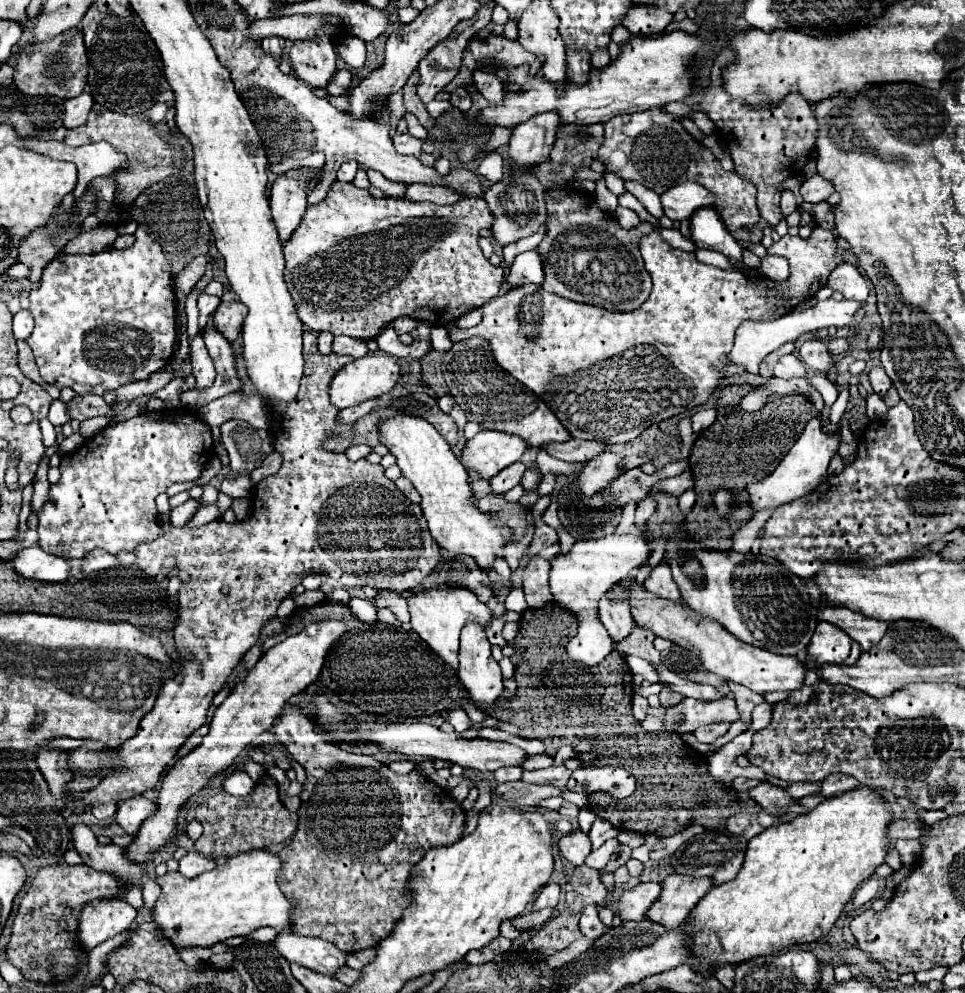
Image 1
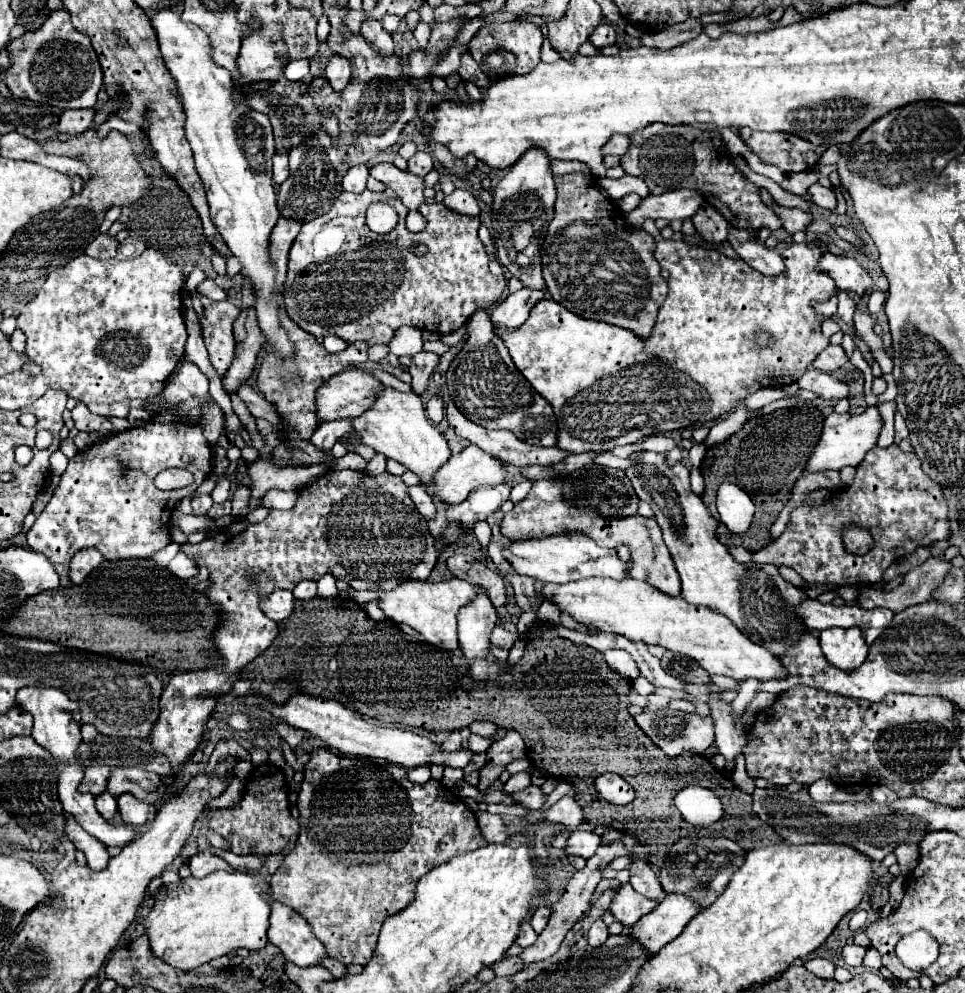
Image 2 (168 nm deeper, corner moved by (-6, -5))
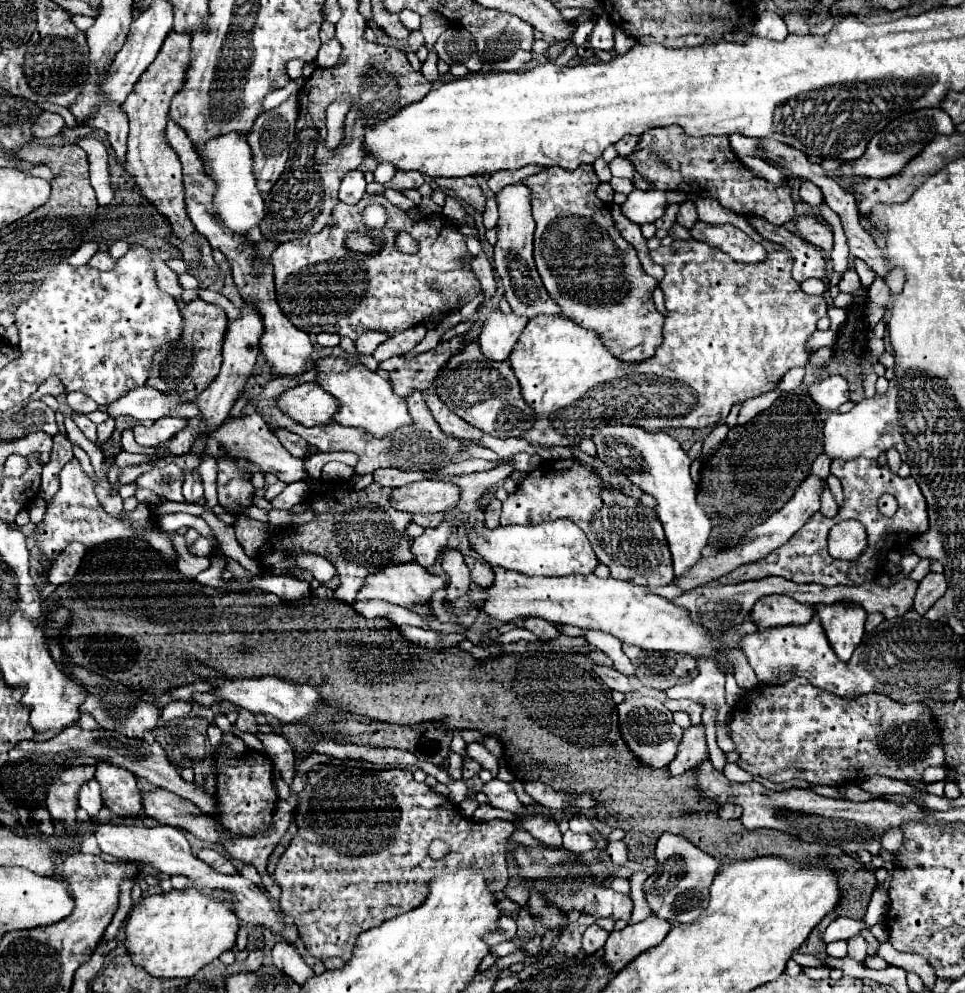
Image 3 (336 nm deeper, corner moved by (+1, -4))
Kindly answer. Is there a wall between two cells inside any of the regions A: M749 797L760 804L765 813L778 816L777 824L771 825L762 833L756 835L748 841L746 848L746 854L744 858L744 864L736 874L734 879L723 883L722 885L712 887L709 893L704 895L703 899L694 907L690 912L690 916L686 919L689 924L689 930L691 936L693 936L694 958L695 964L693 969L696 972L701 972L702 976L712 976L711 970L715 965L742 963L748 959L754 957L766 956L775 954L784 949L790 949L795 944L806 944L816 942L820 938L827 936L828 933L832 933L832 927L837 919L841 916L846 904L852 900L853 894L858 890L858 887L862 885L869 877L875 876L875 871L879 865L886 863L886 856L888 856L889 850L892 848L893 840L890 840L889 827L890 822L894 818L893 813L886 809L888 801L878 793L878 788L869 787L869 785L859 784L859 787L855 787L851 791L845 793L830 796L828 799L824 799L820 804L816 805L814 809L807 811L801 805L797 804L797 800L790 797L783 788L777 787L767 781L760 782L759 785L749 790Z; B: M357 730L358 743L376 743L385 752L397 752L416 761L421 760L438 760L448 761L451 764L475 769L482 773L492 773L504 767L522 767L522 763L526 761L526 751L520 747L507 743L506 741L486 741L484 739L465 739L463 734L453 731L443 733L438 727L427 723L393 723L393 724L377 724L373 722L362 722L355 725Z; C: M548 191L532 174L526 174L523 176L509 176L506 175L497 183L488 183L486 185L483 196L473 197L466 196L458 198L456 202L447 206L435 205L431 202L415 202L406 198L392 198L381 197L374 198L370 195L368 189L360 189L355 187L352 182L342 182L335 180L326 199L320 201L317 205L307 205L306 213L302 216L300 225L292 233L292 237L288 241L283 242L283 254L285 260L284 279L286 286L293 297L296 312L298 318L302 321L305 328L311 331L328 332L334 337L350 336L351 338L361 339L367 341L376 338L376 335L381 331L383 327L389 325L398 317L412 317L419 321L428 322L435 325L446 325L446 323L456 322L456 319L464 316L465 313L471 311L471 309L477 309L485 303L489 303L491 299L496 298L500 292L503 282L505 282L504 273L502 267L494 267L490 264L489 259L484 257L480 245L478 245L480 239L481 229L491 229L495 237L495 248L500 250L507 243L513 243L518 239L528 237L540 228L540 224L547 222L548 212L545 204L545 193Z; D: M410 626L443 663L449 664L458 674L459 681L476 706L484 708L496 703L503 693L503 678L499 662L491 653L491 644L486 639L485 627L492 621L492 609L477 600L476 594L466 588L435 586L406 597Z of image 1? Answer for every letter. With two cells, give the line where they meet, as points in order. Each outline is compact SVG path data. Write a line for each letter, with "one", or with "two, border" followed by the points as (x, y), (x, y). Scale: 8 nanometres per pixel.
A: two, border (807, 812), (787, 822), (779, 822), (777, 824)
B: one
C: two, border (483, 195), (483, 199), (494, 218), (491, 228)
D: two, border (483, 628), (477, 623), (469, 622), (460, 631), (458, 638), (458, 666), (456, 670)

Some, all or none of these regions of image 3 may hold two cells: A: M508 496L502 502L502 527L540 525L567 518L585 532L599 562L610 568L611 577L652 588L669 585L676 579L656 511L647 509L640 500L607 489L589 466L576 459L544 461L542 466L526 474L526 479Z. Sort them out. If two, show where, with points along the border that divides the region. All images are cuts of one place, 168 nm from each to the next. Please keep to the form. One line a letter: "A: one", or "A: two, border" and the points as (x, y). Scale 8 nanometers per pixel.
A: one

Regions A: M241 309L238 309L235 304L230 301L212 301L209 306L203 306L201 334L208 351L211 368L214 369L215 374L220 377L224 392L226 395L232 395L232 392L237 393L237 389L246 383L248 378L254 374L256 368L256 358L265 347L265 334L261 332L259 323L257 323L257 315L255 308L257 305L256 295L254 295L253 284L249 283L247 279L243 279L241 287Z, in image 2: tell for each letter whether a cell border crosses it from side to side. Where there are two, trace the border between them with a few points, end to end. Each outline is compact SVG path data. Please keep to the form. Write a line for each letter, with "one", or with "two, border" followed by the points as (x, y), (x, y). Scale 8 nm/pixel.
A: two, border (241, 309), (232, 324), (235, 340), (234, 355), (221, 379)

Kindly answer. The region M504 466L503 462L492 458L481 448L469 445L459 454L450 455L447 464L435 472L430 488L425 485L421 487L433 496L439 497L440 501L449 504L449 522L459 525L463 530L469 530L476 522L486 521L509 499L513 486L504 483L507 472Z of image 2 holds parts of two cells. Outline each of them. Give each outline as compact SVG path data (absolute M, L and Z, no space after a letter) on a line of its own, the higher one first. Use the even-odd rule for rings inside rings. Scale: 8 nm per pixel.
M469 445L459 454L450 455L447 464L444 464L443 468L435 472L430 488L425 487L425 485L421 485L421 487L433 496L439 497L439 500L445 504L460 504L460 502L466 500L466 497L472 491L478 488L504 483L507 472L504 466L503 462L492 458L487 452L482 451L481 448Z
M505 483L482 487L471 492L464 502L449 505L447 519L463 530L472 529L476 522L486 521L491 514L500 510L509 499L512 485Z

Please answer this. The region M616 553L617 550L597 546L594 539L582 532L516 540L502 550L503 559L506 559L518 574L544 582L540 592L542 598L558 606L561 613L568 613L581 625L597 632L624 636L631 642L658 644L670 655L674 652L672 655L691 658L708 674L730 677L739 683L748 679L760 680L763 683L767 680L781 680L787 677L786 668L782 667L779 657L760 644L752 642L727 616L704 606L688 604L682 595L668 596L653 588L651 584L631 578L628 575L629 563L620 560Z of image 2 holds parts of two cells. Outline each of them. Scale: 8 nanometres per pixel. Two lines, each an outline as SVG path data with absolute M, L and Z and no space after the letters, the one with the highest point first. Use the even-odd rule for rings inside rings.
M582 532L516 540L502 550L503 559L506 559L518 574L557 584L567 584L590 577L608 577L616 580L626 578L629 576L629 563L620 560L616 553L617 550L597 546L594 539Z
M630 575L622 580L608 577L590 577L587 579L575 580L567 584L544 582L542 598L558 606L561 613L568 613L579 624L590 627L597 632L607 634L618 634L628 638L631 642L642 642L646 645L658 644L661 648L671 652L672 655L683 655L691 658L708 674L722 675L737 680L739 683L748 679L760 680L781 680L787 677L786 668L782 667L779 657L773 655L760 644L752 642L750 638L742 634L737 626L724 614L715 612L704 606L688 604L682 595L674 597L660 592L651 584L641 580L635 580Z

